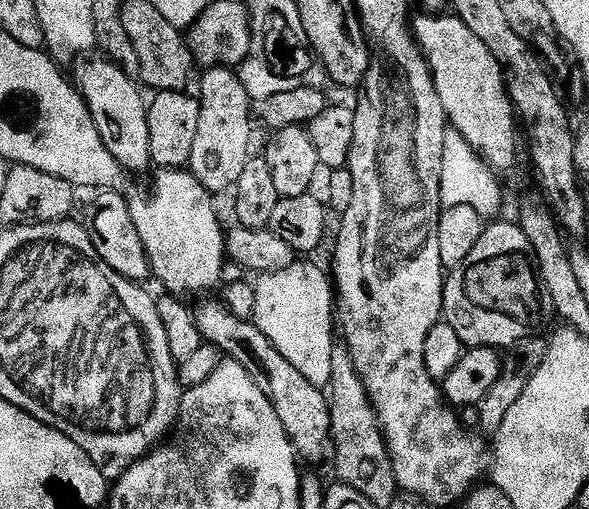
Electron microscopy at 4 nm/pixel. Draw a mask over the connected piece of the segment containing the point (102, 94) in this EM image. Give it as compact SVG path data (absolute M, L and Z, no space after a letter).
M83 58L78 61L79 64L75 68L74 83L77 85L77 91L82 100L87 103L89 114L93 118L93 122L97 126L97 134L101 138L101 142L105 142L105 146L109 150L109 154L113 154L113 158L117 158L117 162L122 168L126 168L128 173L143 172L146 168L152 167L151 151L149 150L149 126L147 122L147 104L145 103L144 93L141 91L140 85L134 79L131 80L126 71L120 68L118 64L106 59L87 60L91 58Z

